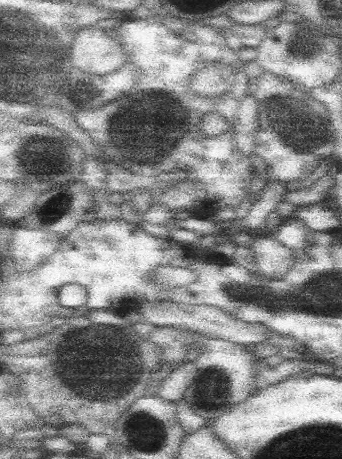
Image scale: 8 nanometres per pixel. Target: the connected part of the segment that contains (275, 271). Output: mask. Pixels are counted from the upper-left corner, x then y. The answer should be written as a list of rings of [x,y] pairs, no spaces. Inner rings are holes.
[[[255,234],[253,243],[259,274],[270,280],[280,280],[293,265],[293,254],[275,235]]]

